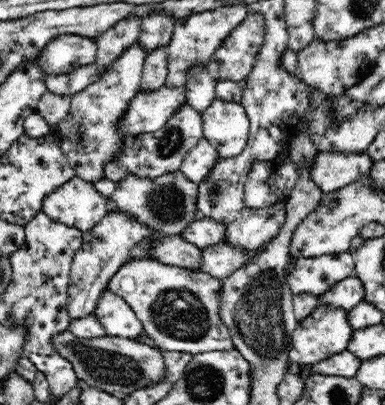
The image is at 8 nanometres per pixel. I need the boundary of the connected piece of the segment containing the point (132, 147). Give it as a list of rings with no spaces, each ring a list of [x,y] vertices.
[[[189,103],[181,104],[168,118],[161,130],[151,134],[140,134],[122,142],[120,152],[103,164],[101,176],[113,183],[121,182],[129,175],[134,178],[157,179],[163,174],[179,170],[185,156],[203,137],[200,112]]]

